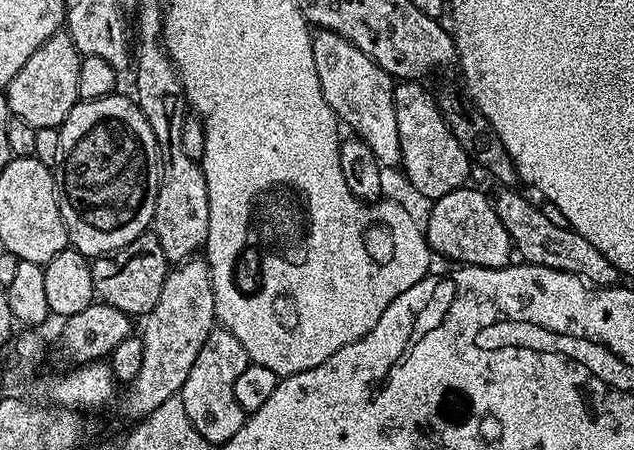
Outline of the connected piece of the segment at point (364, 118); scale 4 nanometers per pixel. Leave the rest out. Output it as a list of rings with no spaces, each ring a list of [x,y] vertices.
[[[319,29],[312,37],[313,62],[317,77],[328,102],[339,121],[348,124],[352,131],[376,154],[383,169],[397,169],[402,162],[400,154],[400,134],[396,130],[396,110],[394,108],[395,79],[355,44],[334,31]]]

